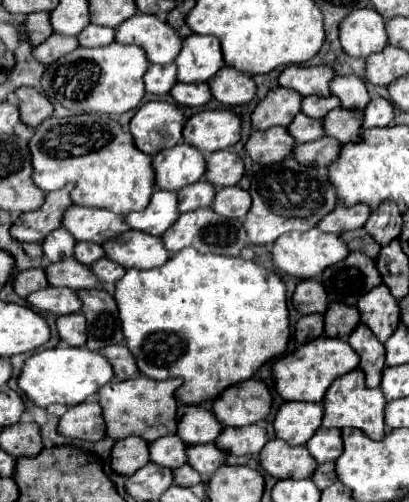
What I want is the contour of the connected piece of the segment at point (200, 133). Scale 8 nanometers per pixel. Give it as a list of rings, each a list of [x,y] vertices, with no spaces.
[[[230,110],[198,112],[186,122],[182,140],[202,154],[230,148],[240,140],[240,118]]]

